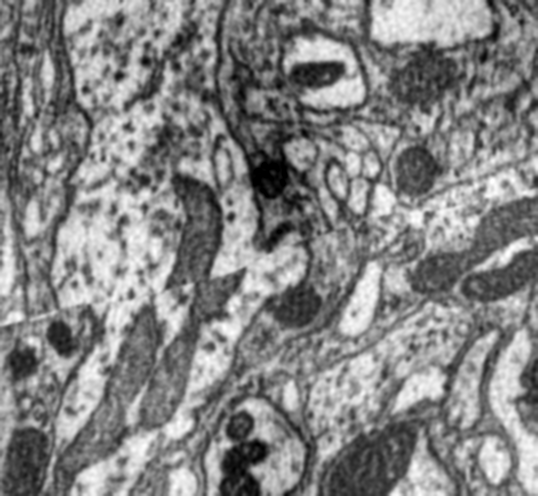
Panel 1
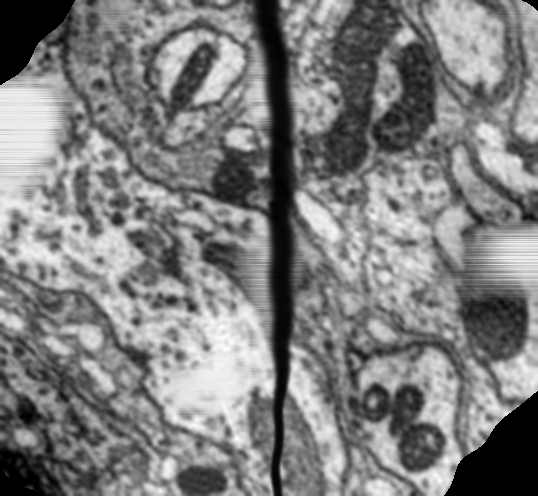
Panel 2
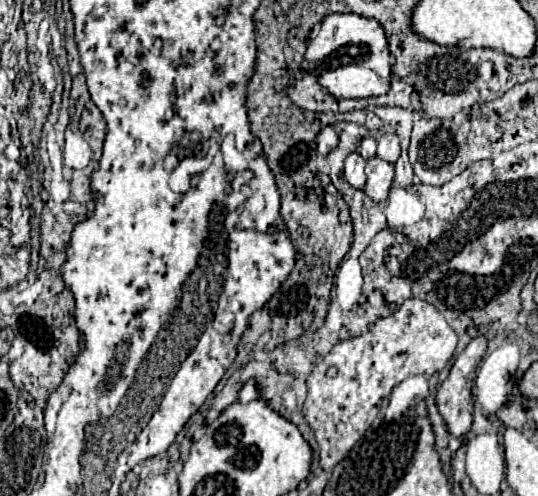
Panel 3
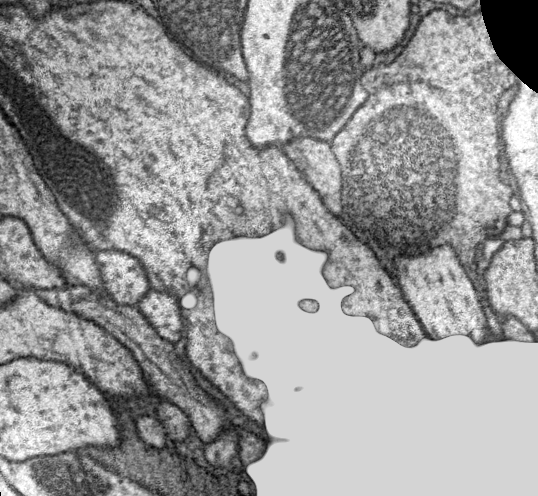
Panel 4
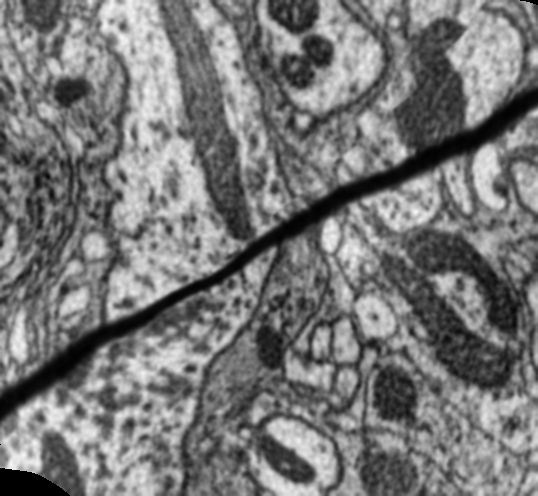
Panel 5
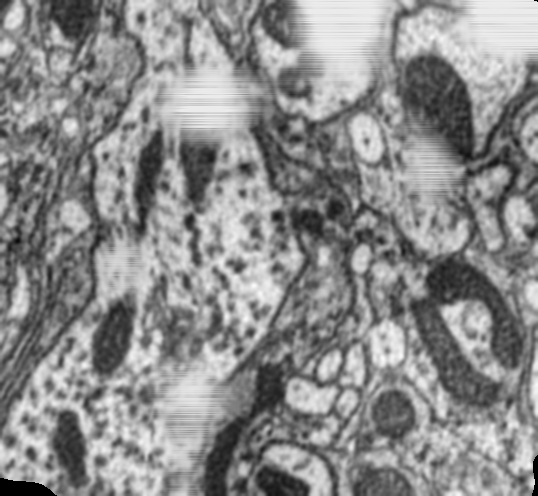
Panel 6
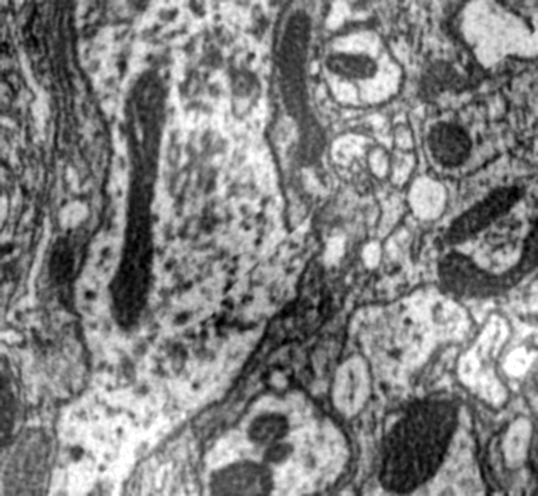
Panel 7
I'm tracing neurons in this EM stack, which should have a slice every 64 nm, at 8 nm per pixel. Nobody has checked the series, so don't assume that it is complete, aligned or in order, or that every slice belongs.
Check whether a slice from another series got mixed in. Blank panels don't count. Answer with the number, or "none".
4

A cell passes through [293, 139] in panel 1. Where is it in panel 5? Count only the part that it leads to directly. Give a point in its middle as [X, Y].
[314, 374]

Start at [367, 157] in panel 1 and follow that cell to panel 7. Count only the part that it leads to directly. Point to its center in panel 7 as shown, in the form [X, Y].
[404, 138]

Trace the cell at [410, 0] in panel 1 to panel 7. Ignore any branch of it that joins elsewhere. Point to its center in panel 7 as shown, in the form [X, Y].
[502, 42]

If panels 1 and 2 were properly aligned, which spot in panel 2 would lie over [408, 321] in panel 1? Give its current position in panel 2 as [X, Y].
[371, 204]

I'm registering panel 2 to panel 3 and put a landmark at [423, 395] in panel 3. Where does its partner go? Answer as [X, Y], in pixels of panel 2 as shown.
[464, 222]

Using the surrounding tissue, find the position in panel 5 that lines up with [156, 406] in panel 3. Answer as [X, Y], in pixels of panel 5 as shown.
[210, 63]

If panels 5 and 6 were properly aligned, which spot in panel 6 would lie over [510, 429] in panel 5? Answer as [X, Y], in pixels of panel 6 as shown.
[506, 452]

